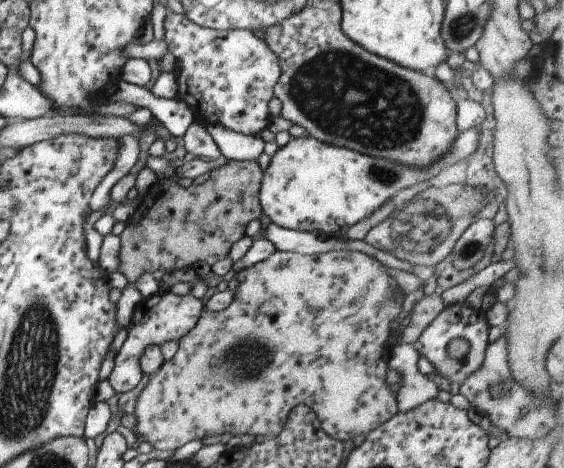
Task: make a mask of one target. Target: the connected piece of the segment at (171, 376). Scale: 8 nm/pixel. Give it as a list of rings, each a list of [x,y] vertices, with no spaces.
[[[276,251],[235,275],[232,282],[234,288],[234,301],[232,305],[222,311],[212,313],[202,310],[196,325],[188,330],[188,333],[178,340],[178,351],[169,361],[165,361],[162,367],[150,376],[148,385],[138,395],[133,415],[136,417],[136,427],[133,432],[142,441],[150,443],[152,448],[163,451],[174,451],[193,439],[206,439],[214,435],[268,435],[276,437],[282,432],[289,417],[289,413],[299,405],[307,405],[318,416],[323,425],[323,430],[334,439],[341,442],[354,439],[358,435],[370,433],[378,425],[386,423],[390,417],[394,417],[399,411],[396,395],[386,383],[386,371],[390,361],[390,349],[393,345],[394,329],[398,323],[398,315],[402,311],[402,302],[405,297],[398,293],[398,283],[388,275],[385,265],[382,265],[376,257],[360,253],[360,251],[327,251],[326,253],[314,253],[312,255]]]

